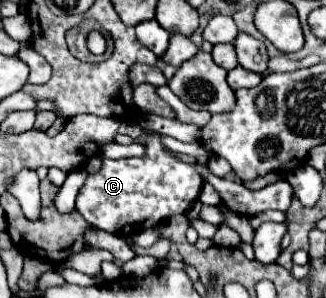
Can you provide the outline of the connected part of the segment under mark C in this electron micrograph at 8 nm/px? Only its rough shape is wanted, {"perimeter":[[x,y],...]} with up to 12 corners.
{"perimeter":[[146,131],[142,157],[102,159],[76,209],[122,233],[186,213],[202,177]]}

